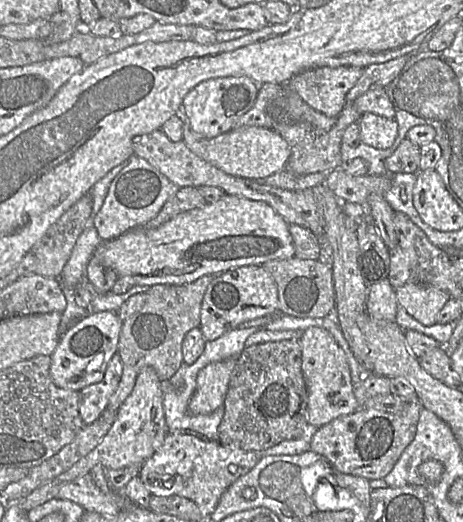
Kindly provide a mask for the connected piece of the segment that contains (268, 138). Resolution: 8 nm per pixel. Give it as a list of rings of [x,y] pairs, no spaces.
[[[182,109],[175,115],[184,123],[182,141],[186,146],[194,154],[226,174],[247,180],[262,180],[287,167],[291,154],[289,144],[274,130],[258,126],[239,127],[206,139],[191,130],[188,118]]]

